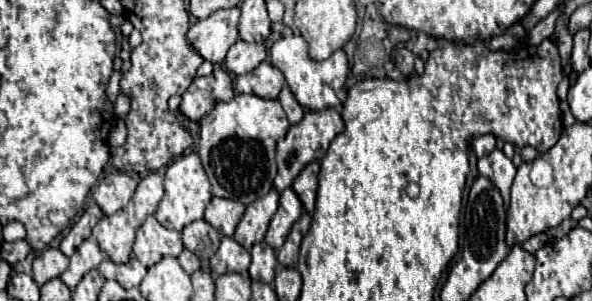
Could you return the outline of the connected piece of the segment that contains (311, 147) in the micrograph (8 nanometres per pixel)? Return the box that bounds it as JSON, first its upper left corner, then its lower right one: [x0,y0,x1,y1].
[274,108,344,194]

